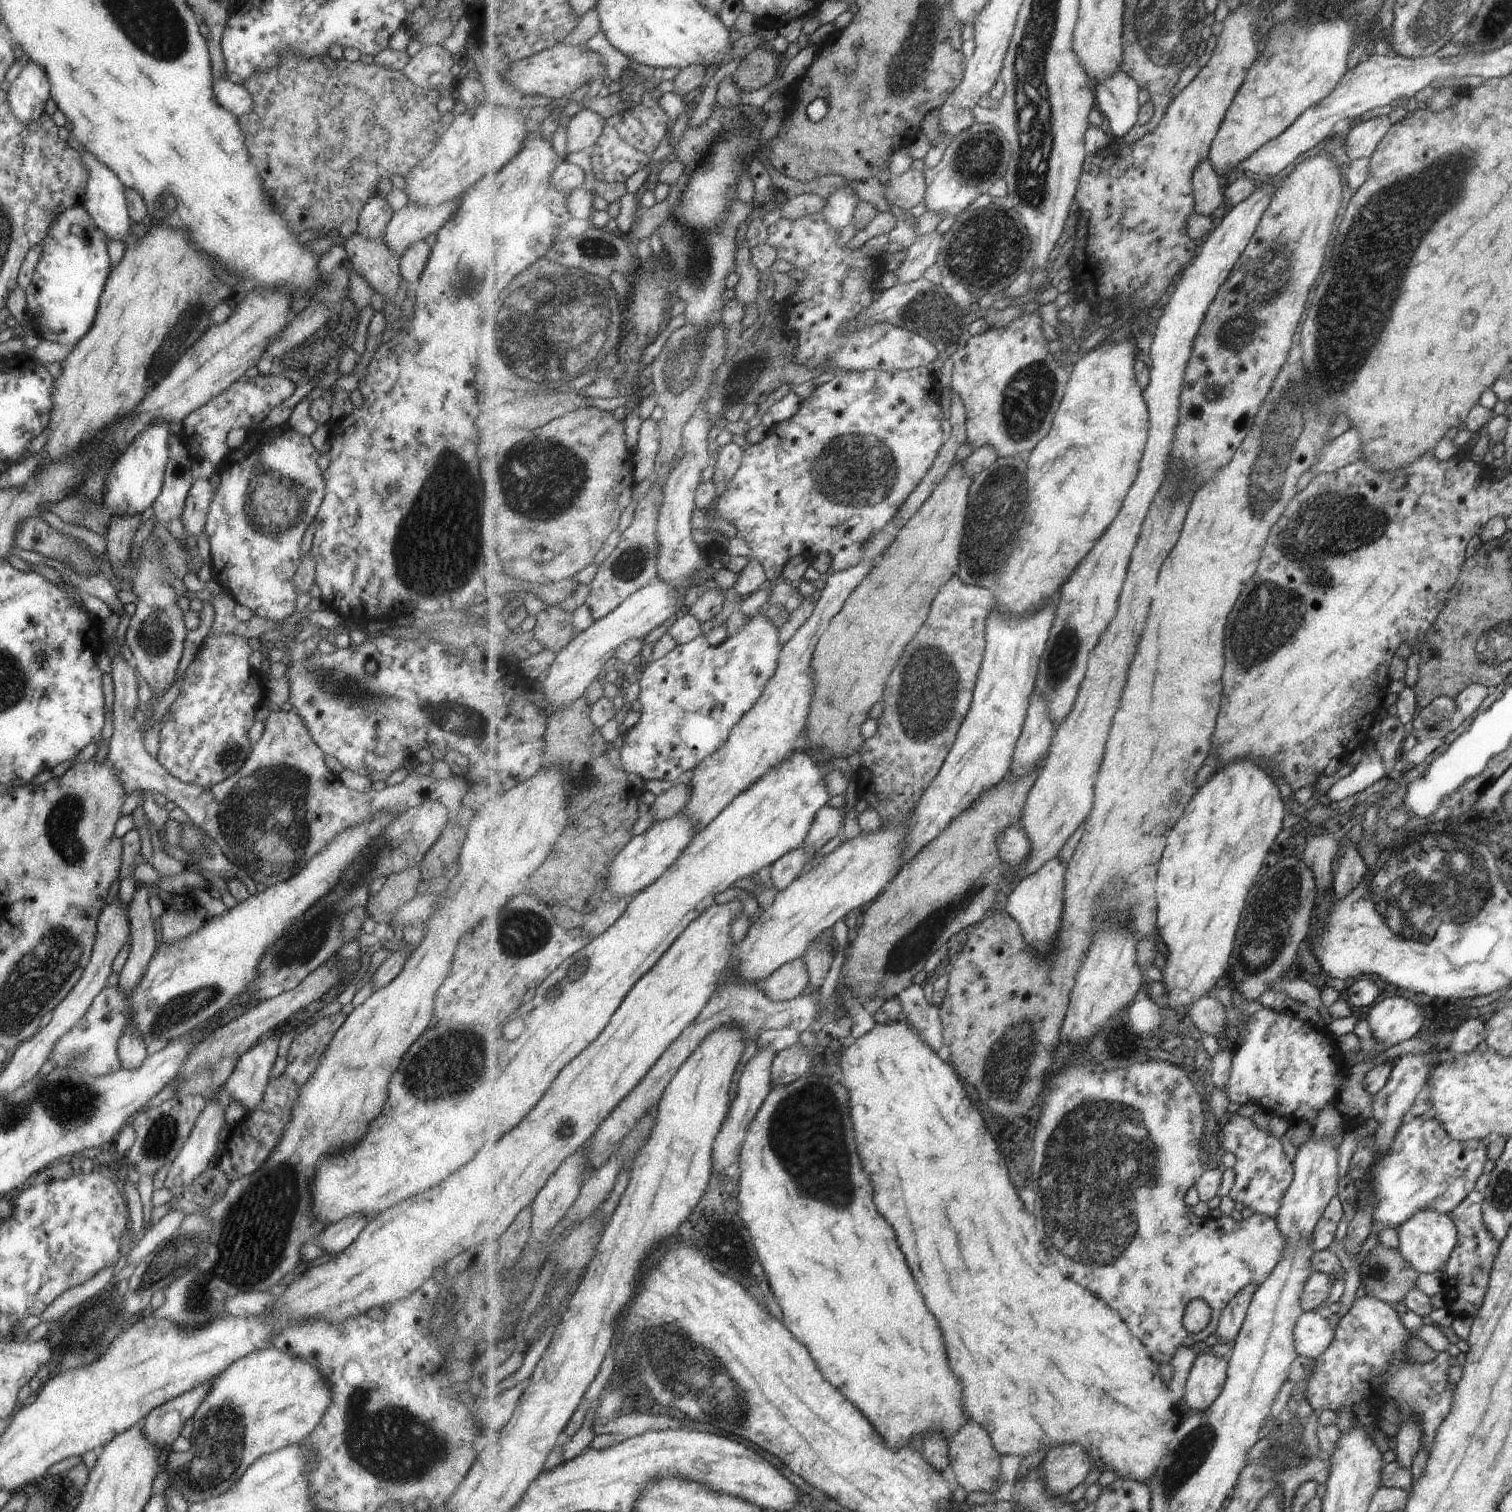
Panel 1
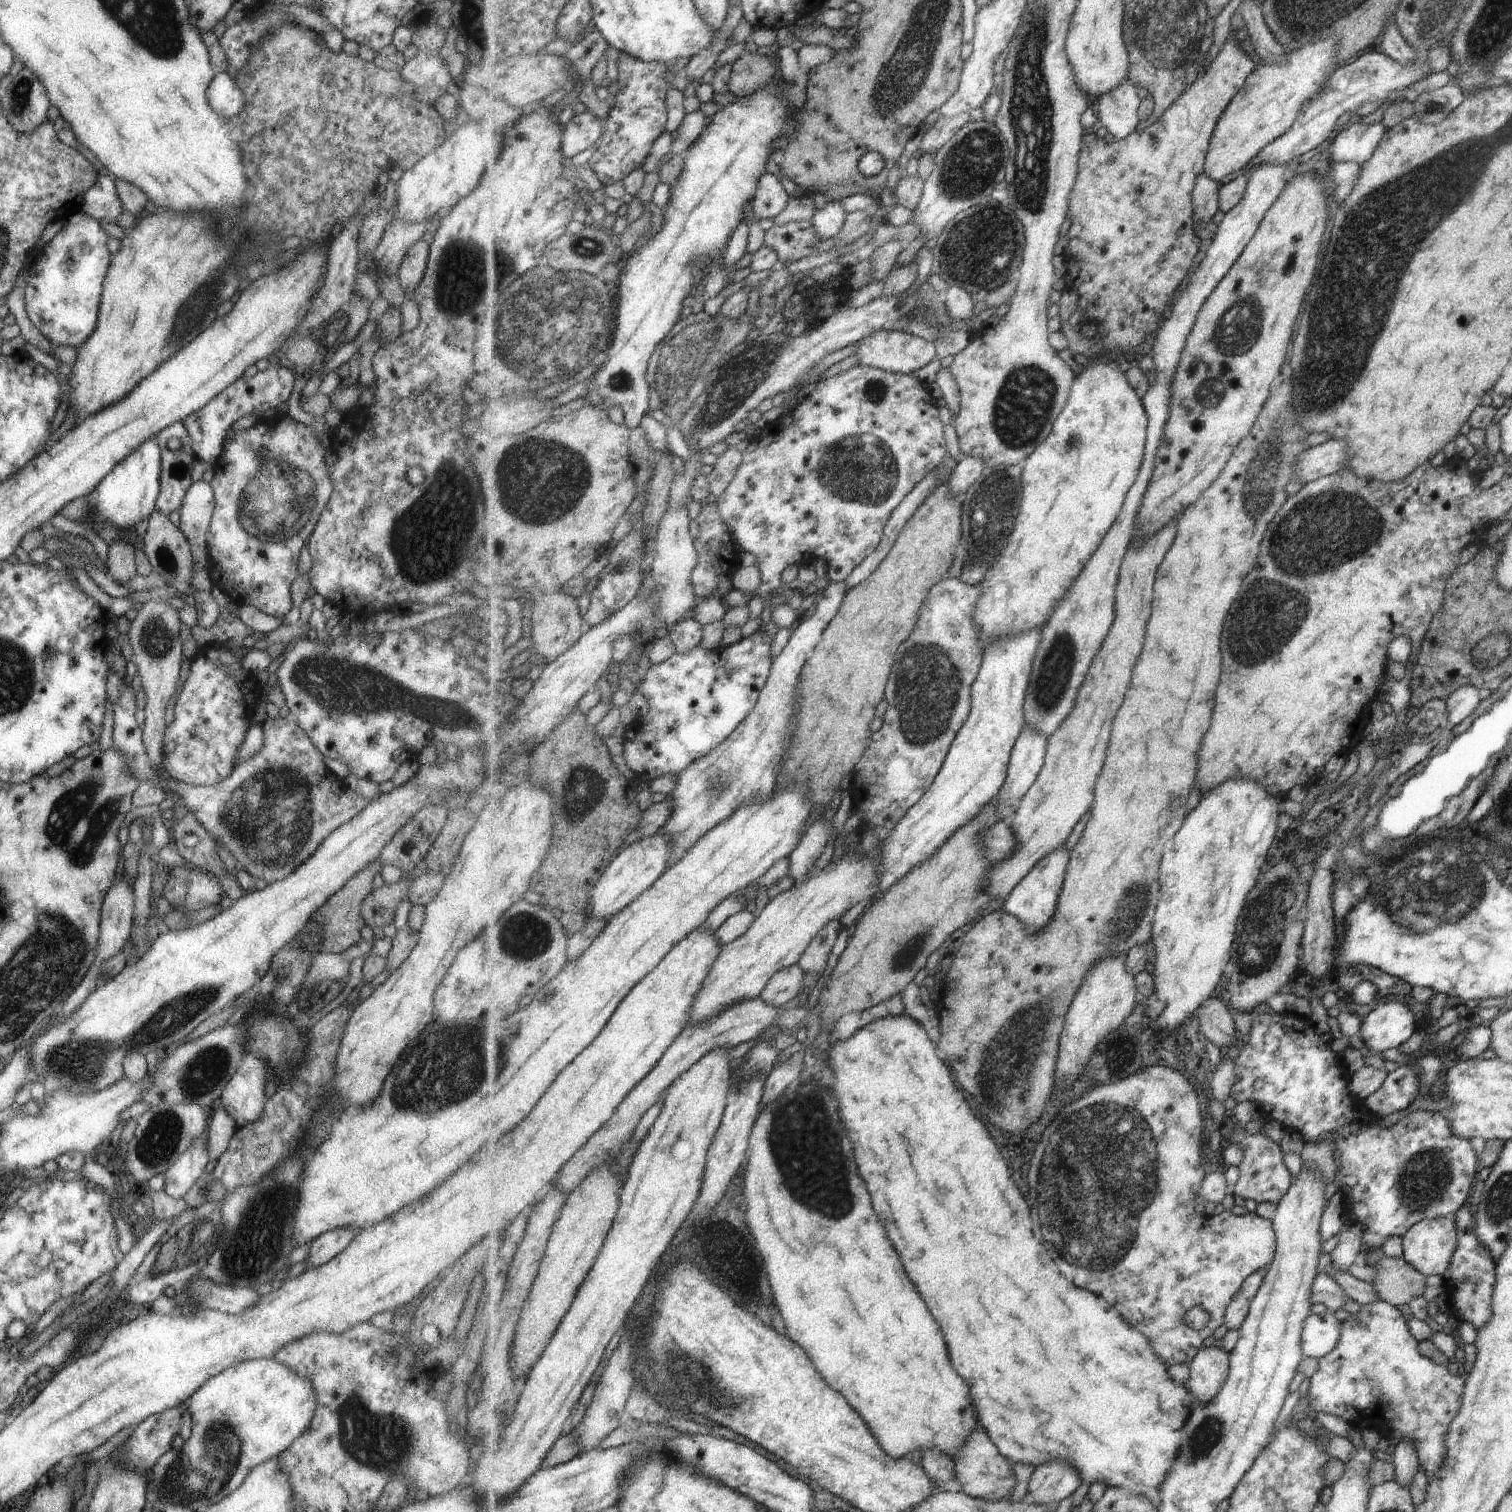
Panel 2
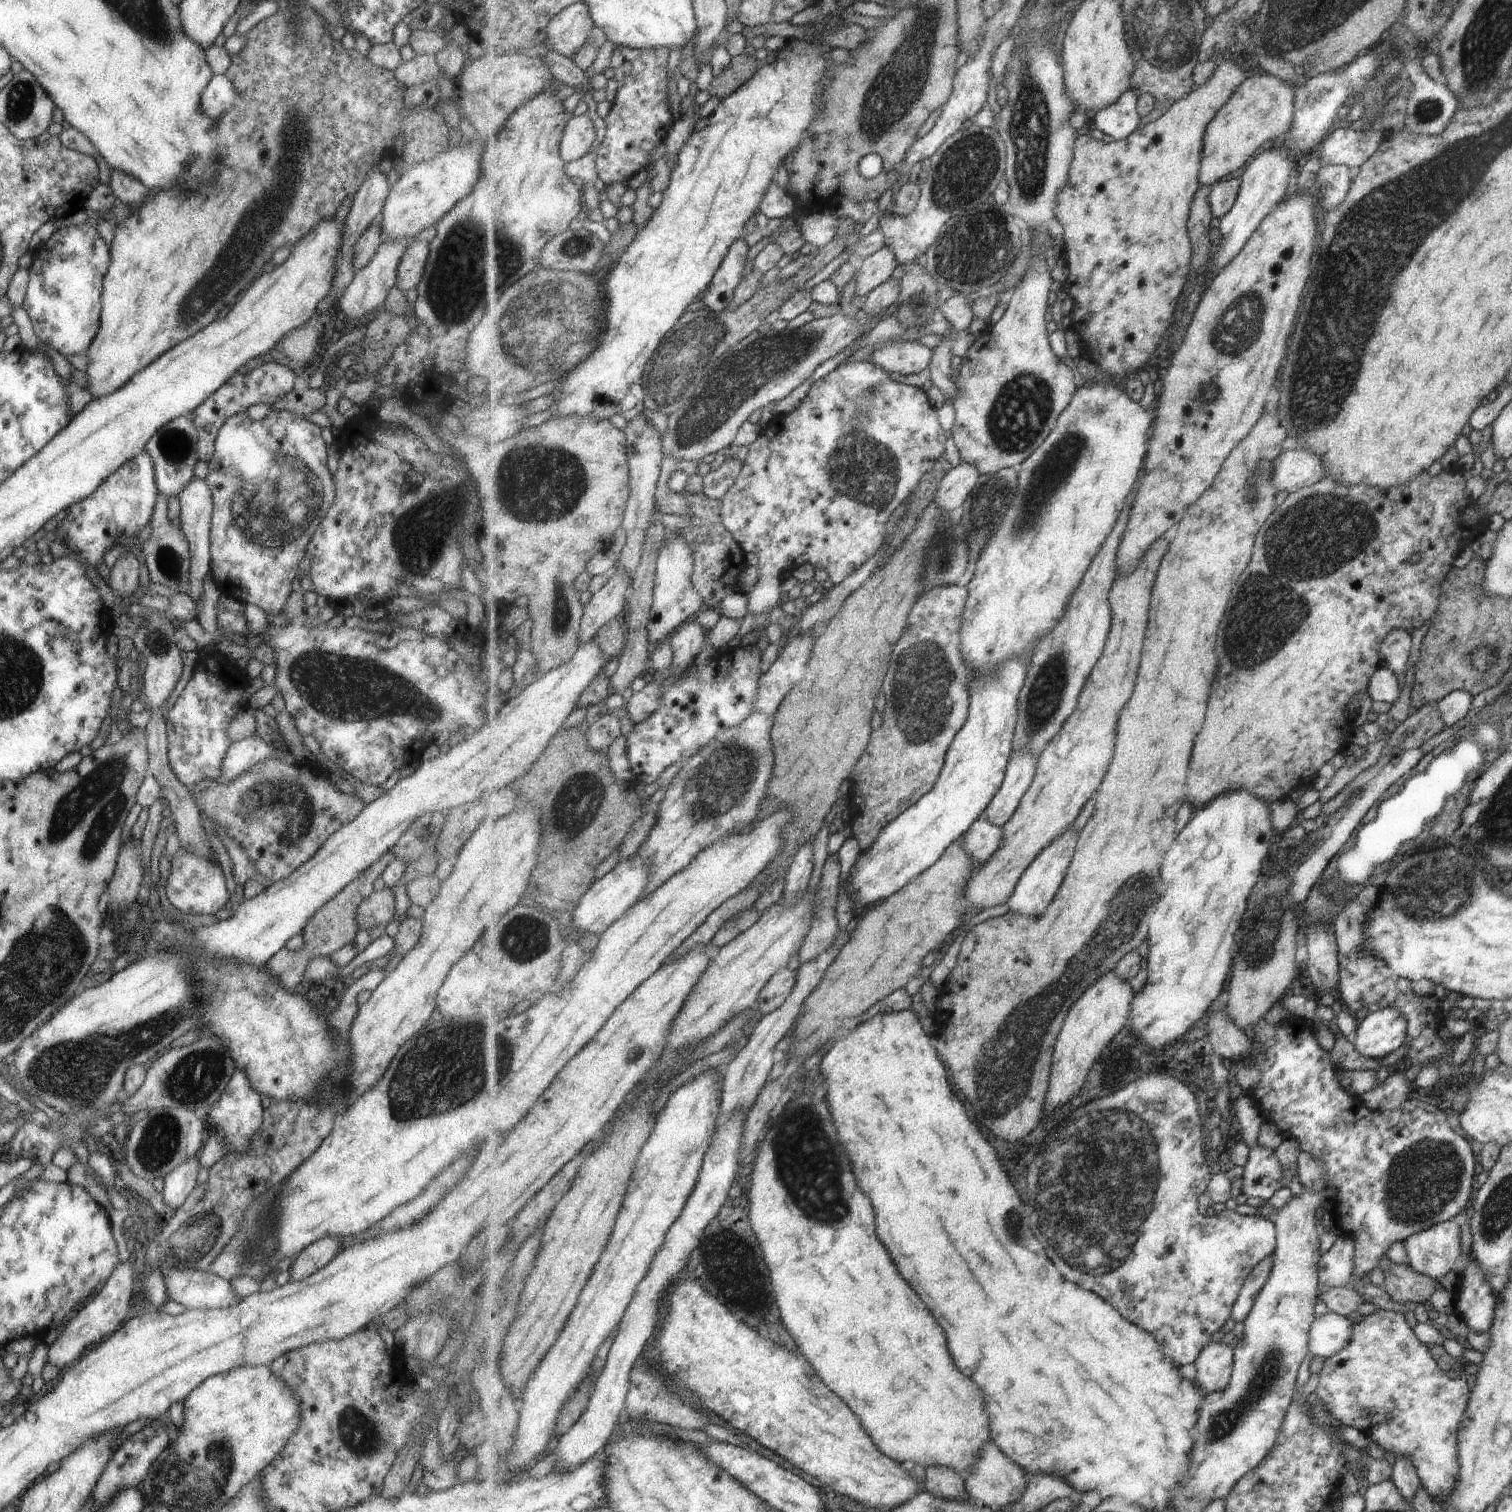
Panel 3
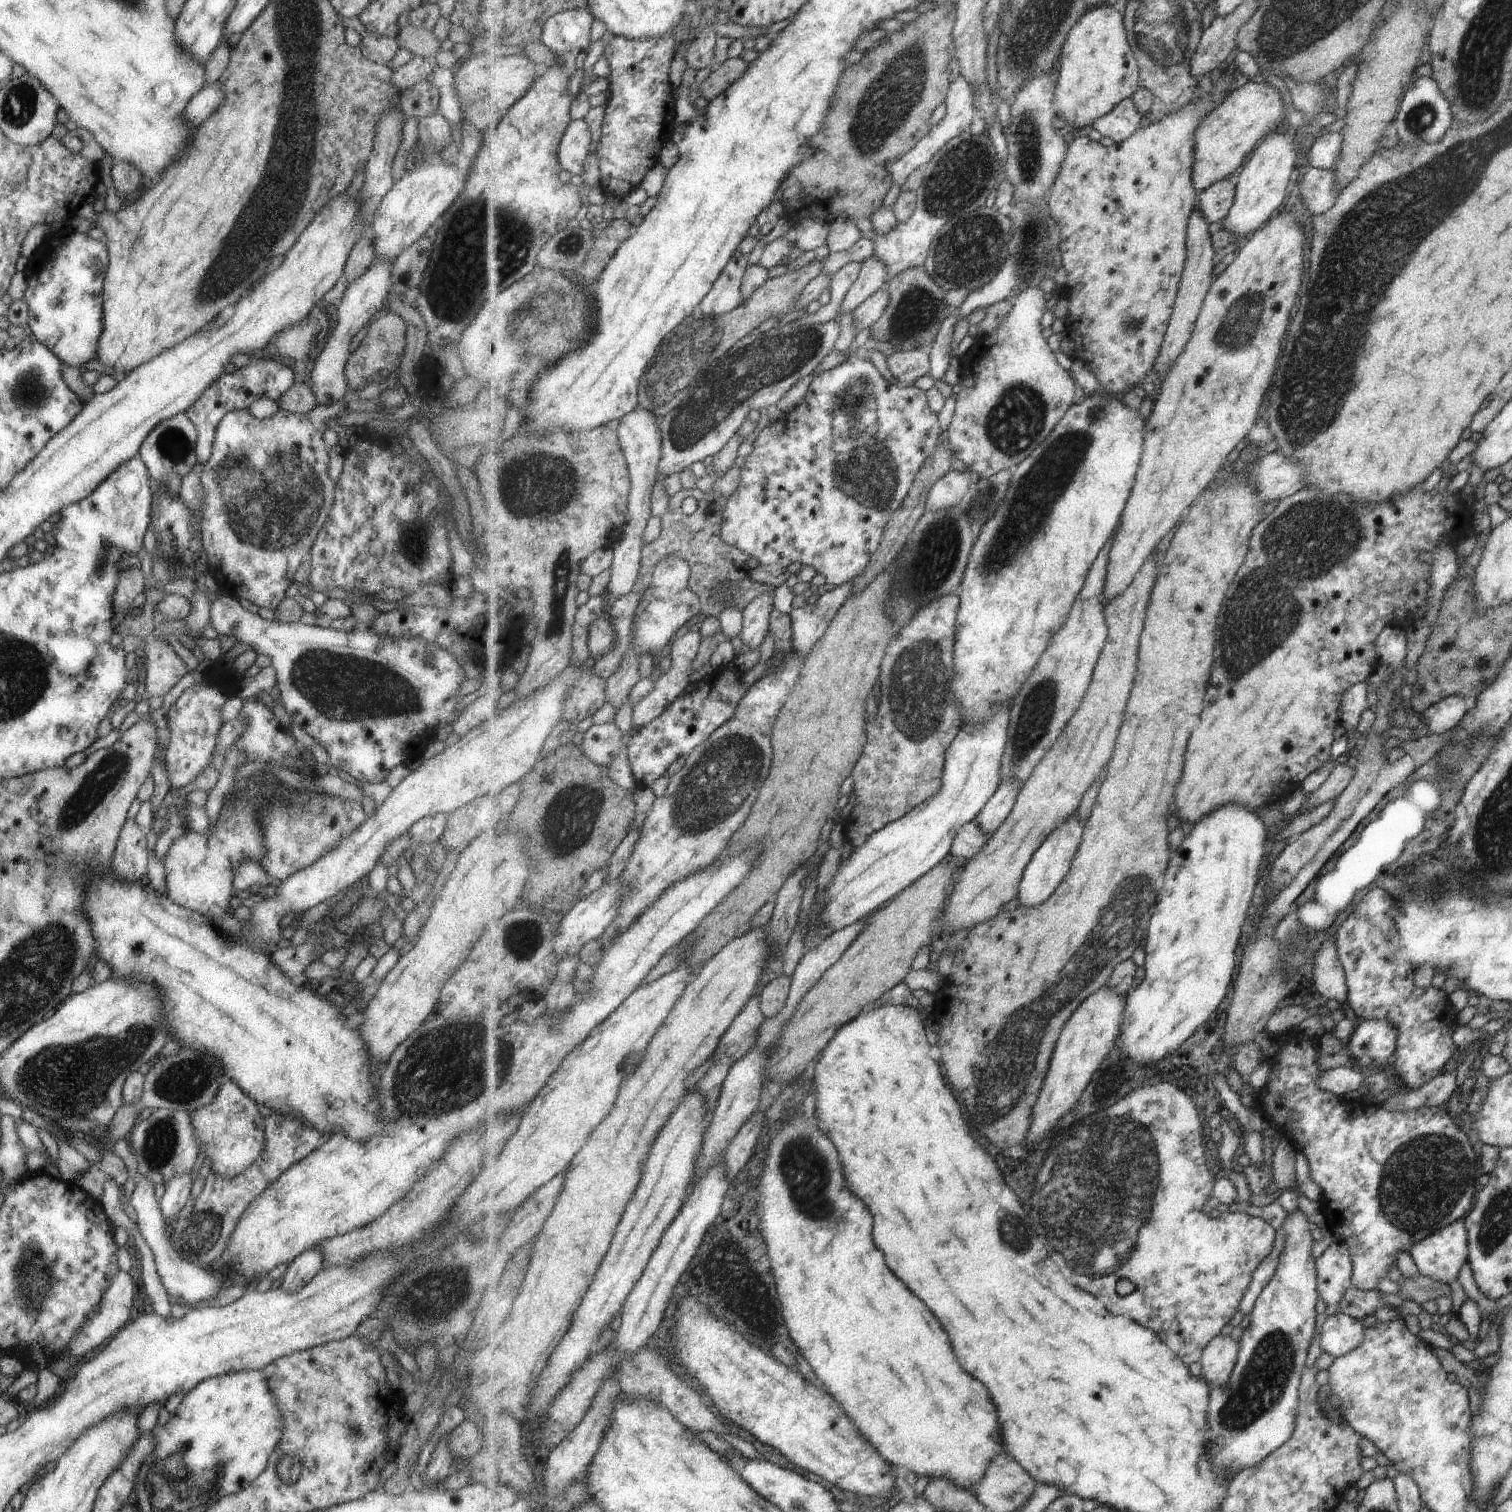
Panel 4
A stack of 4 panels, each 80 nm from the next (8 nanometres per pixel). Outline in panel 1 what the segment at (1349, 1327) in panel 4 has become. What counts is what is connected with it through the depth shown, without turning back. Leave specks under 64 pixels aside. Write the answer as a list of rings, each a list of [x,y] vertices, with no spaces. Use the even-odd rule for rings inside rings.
[[[1305,1311],[1297,1318],[1293,1327],[1295,1352],[1299,1356],[1315,1360],[1331,1344],[1334,1329],[1323,1313]]]

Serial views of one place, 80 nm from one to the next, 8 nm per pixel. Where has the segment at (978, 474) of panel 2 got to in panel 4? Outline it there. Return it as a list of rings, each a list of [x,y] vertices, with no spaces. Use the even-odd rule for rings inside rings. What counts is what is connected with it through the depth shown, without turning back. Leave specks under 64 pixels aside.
[[[949,471],[929,491],[926,498],[926,510],[938,511],[965,503],[966,494],[972,484],[968,473]]]

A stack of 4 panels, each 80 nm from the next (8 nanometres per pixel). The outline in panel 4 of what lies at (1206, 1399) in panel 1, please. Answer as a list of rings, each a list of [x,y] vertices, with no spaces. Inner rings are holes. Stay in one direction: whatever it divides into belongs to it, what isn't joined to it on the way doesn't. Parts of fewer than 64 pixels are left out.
[[[1227,1336],[1215,1337],[1204,1350],[1201,1362],[1201,1377],[1212,1388],[1227,1385],[1237,1366],[1240,1341]]]

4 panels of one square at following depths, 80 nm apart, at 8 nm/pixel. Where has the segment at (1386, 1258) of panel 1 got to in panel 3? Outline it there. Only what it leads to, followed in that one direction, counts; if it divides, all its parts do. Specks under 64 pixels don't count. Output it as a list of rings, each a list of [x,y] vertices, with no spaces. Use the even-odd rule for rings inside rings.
[[[1393,1264],[1387,1273],[1383,1273],[1383,1290],[1396,1303],[1423,1303],[1440,1284],[1436,1279],[1416,1273],[1411,1267]]]

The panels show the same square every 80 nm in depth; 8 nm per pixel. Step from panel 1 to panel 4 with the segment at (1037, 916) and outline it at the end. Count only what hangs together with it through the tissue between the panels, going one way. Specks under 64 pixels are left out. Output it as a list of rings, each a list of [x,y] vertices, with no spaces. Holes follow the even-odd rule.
[[[1077,814],[1069,817],[1063,825],[1053,830],[1045,839],[1044,844],[1036,850],[1020,882],[1020,893],[1017,896],[1021,902],[1020,905],[1031,908],[1044,904],[1045,901],[1049,900],[1056,893],[1056,890],[1061,886],[1061,883],[1072,869],[1074,858],[1080,849],[1082,838],[1084,837],[1086,822],[1087,820],[1079,820]]]

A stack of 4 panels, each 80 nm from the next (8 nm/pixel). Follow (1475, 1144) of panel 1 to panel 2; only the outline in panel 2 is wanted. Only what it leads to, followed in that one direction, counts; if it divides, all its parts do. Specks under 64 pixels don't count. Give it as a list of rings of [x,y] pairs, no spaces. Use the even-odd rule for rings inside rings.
[[[1253,1012],[1252,1028],[1250,1030],[1249,1043],[1240,1049],[1239,1056],[1235,1060],[1235,1072],[1237,1073],[1236,1083],[1233,1085],[1232,1098],[1237,1100],[1238,1103],[1243,1101],[1253,1101],[1261,1106],[1264,1118],[1275,1119],[1281,1123],[1282,1128],[1287,1132],[1297,1133],[1302,1140],[1302,1144],[1311,1145],[1312,1143],[1319,1143],[1322,1139],[1332,1141],[1334,1151],[1332,1152],[1332,1159],[1336,1166],[1339,1165],[1338,1173],[1335,1170],[1335,1179],[1332,1182],[1332,1188],[1339,1190],[1343,1200],[1343,1218],[1346,1224],[1354,1223],[1359,1225],[1361,1229],[1360,1252],[1367,1251],[1368,1249],[1380,1247],[1388,1236],[1403,1236],[1410,1226],[1418,1223],[1423,1219],[1432,1219],[1445,1216],[1453,1216],[1457,1210],[1461,1209],[1467,1201],[1470,1200],[1470,1188],[1475,1182],[1475,1176],[1478,1169],[1482,1166],[1475,1156],[1475,1152],[1470,1145],[1470,1142],[1455,1136],[1448,1127],[1448,1122],[1441,1117],[1439,1112],[1428,1108],[1425,1111],[1411,1110],[1407,1112],[1400,1120],[1388,1127],[1381,1126],[1377,1121],[1380,1118],[1371,1118],[1371,1114],[1365,1108],[1353,1109],[1352,1098],[1346,1086],[1347,1072],[1340,1063],[1340,1059],[1329,1046],[1321,1043],[1320,1036],[1314,1033],[1313,1027],[1309,1019],[1298,1017],[1297,1015],[1278,1015],[1274,1012],[1273,1015],[1257,1014]]]

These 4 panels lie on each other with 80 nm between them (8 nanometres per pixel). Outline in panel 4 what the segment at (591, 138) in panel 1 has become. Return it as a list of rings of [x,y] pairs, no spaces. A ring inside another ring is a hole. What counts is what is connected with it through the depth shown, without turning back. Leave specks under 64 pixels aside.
[[[583,119],[571,121],[559,150],[561,166],[571,175],[583,174],[583,162],[591,148],[591,128]]]

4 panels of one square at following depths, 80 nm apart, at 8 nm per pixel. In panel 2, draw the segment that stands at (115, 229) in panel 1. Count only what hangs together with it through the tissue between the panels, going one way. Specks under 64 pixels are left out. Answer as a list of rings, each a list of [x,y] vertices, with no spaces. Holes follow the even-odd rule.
[[[98,175],[93,186],[84,192],[80,210],[88,217],[112,224],[113,219],[123,210],[110,175]]]

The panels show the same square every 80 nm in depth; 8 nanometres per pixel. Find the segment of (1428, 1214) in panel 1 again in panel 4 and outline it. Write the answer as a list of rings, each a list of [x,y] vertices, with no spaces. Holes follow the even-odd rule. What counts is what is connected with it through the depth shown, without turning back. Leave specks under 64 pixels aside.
[[[1459,1219],[1411,1245],[1408,1254],[1421,1275],[1447,1285],[1465,1264],[1467,1245],[1464,1223]]]

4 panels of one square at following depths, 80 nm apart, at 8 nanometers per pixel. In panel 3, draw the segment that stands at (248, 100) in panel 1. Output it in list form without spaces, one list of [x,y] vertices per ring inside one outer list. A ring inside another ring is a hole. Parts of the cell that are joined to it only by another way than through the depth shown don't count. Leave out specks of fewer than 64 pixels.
[[[225,74],[213,75],[201,91],[198,110],[211,119],[217,119],[232,106],[234,92],[233,83]]]

